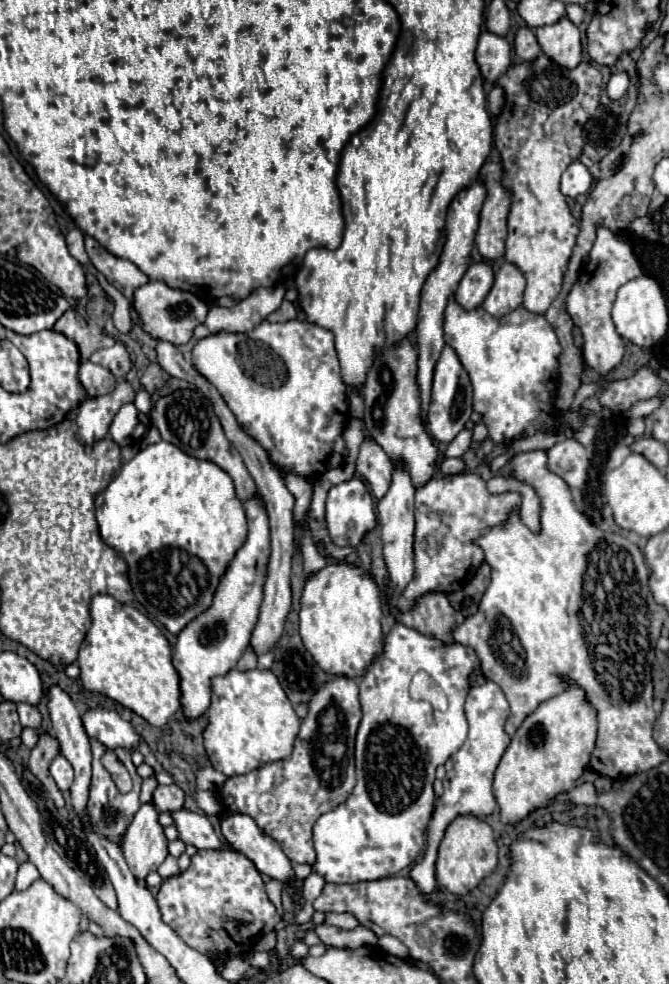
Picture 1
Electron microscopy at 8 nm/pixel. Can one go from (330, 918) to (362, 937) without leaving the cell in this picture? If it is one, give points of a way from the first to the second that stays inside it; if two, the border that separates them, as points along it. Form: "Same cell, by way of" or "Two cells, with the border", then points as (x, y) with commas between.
Two cells, with the border (324, 923), (328, 924), (328, 926), (337, 926), (338, 928), (344, 928), (345, 930), (352, 930), (353, 928), (356, 928), (359, 924)

